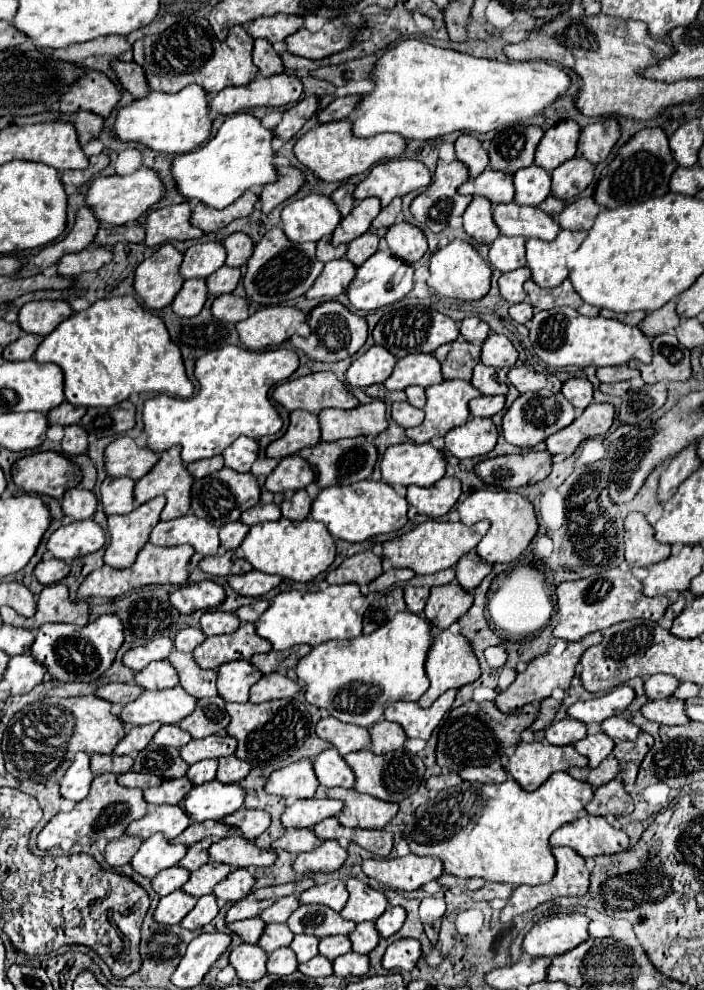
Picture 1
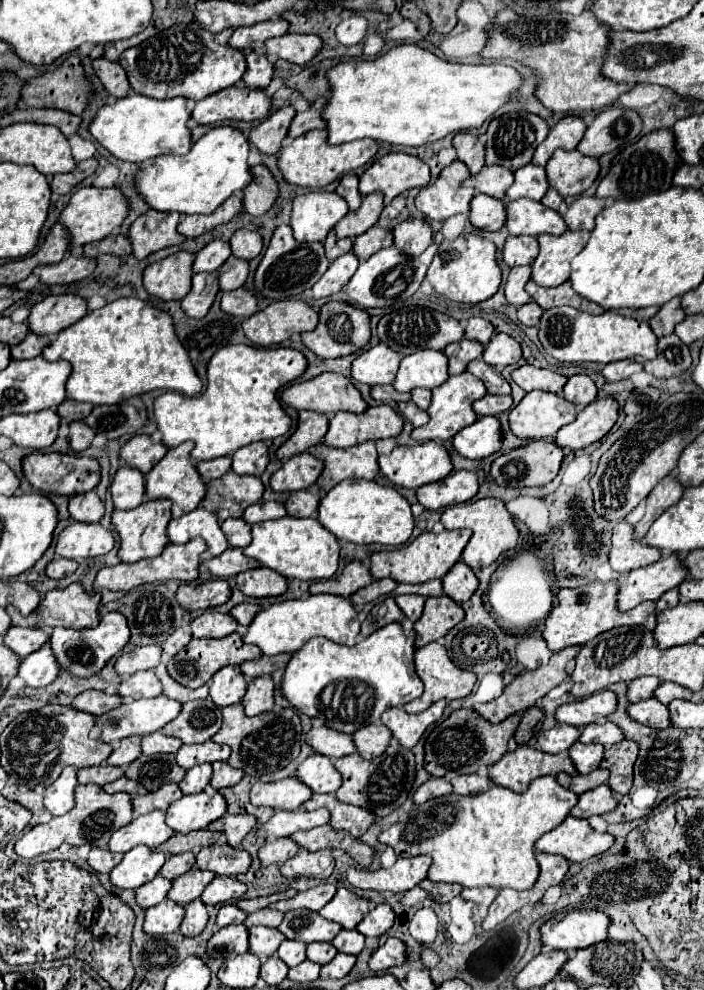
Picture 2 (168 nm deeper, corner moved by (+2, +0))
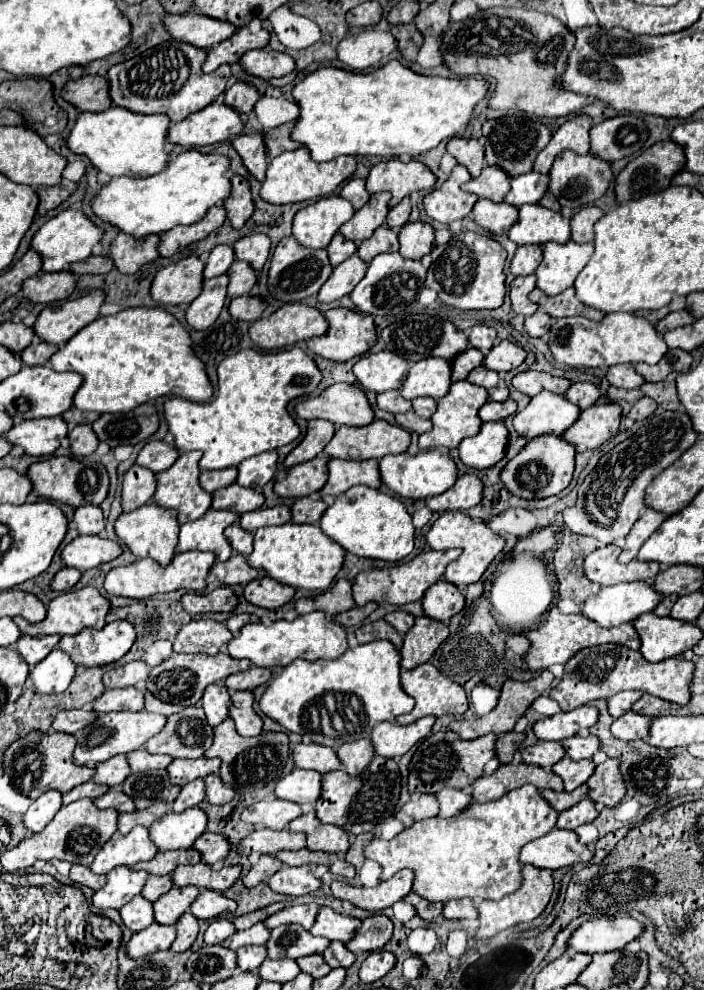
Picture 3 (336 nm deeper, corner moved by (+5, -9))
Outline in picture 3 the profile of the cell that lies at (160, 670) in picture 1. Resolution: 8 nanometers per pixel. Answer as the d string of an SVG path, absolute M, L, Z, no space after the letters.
M114 688L106 690L100 698L94 700L94 712L112 712L112 710L130 710L138 712L144 710L144 694L132 688Z

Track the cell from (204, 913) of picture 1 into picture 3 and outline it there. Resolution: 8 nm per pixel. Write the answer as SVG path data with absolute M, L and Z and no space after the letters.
M186 912L180 916L180 920L176 922L176 940L172 944L172 950L174 952L184 952L184 950L190 950L190 946L194 944L196 940L196 934L198 934L198 920Z

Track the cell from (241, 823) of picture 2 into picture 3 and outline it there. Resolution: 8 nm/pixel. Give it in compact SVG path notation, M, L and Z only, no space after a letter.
M204 832L194 842L192 848L196 848L202 854L204 862L208 862L208 864L222 862L230 854L230 842L228 842L228 838L224 838L222 834L214 834L214 832Z

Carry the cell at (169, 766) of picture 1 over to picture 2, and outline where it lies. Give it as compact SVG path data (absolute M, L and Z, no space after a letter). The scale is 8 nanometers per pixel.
M139 755L125 769L125 777L141 783L147 791L157 791L165 783L179 783L185 777L185 769L181 769L175 761L175 755Z

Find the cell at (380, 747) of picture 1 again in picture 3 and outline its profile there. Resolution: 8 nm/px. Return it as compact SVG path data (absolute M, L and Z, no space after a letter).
M360 738L360 740L354 740L354 742L342 744L338 748L338 758L342 760L342 768L350 776L360 774L368 766L368 762L372 762L372 758L374 758L372 740L370 738Z

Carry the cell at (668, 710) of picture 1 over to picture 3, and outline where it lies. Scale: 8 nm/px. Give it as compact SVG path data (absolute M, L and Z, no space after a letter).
M622 714L612 722L612 734L620 740L646 740L648 738L648 726L652 724L652 718L644 718L644 714Z

